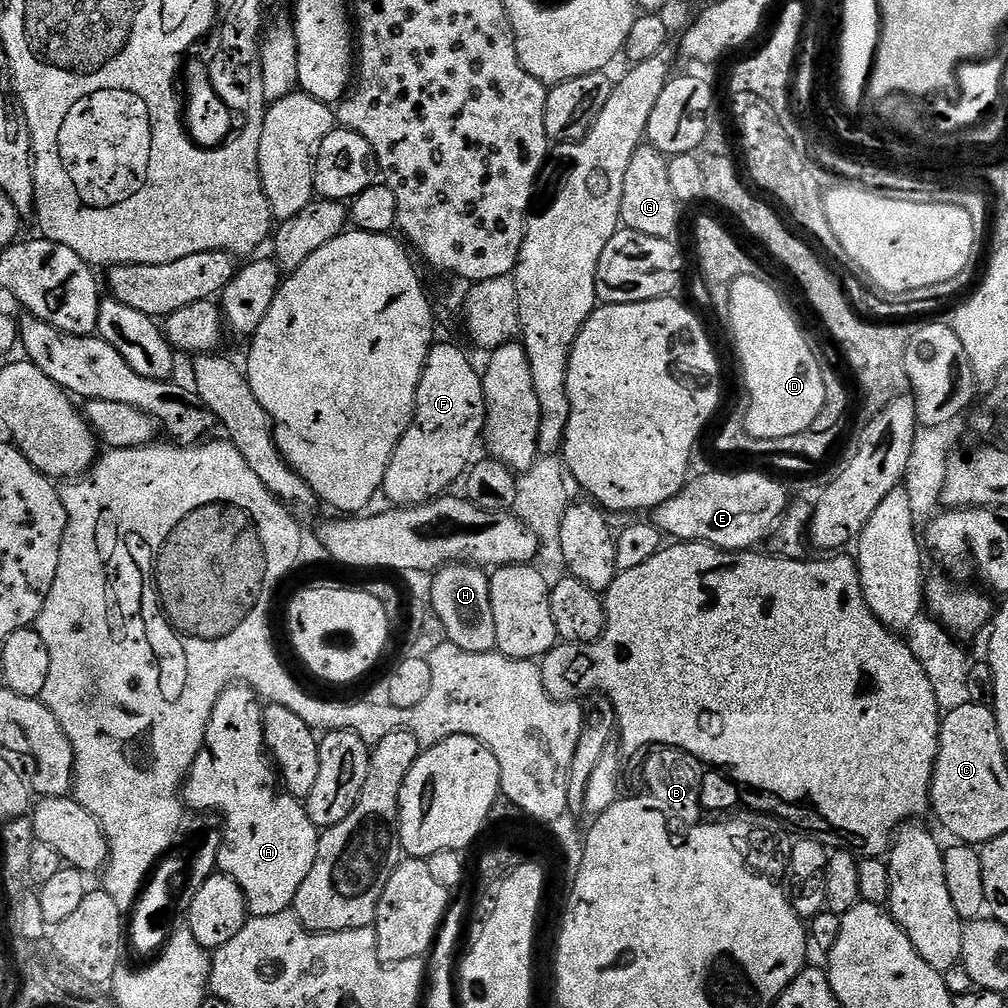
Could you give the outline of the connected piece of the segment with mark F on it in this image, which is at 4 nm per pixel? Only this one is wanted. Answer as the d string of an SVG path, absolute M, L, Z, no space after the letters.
M433 343L424 363L424 373L416 395L416 413L398 446L394 450L394 458L390 458L390 466L386 470L382 496L392 506L411 506L427 504L437 496L445 495L456 479L469 471L474 457L477 455L476 444L481 443L484 435L484 419L486 418L486 402L484 401L483 375L472 365L472 360L456 344Z

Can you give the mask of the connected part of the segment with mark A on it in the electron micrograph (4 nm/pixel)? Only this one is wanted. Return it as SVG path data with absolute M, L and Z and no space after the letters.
M246 684L228 688L218 698L206 730L204 748L196 755L194 766L182 789L182 799L193 813L219 813L223 817L224 841L221 844L219 871L241 887L253 917L273 916L289 911L295 905L298 889L314 867L320 832L310 822L308 809L278 787L278 776L264 747L264 708L261 697Z

